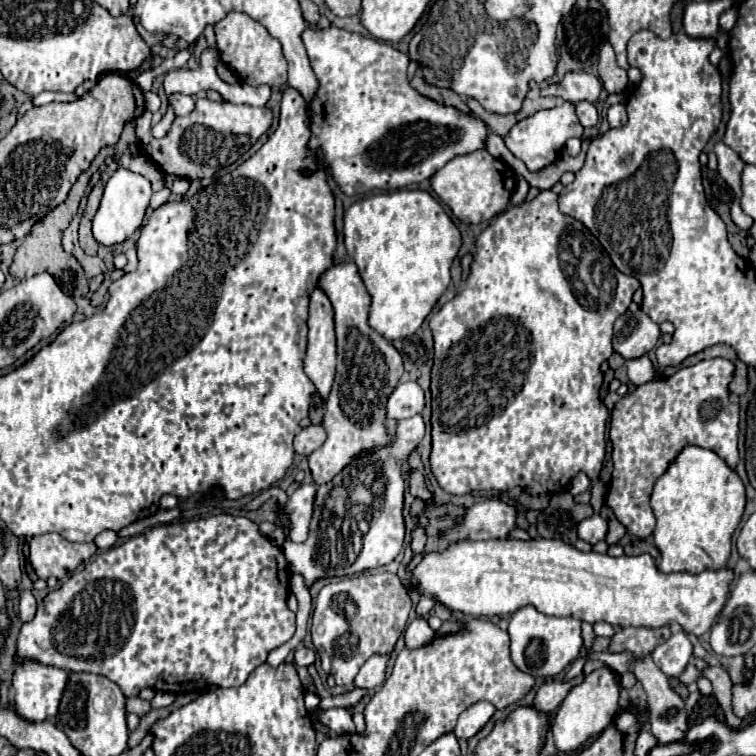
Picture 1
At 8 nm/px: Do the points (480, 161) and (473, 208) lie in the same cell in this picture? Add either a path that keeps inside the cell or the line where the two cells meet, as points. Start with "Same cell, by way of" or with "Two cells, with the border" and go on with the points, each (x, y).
Same cell, by way of (486, 186)

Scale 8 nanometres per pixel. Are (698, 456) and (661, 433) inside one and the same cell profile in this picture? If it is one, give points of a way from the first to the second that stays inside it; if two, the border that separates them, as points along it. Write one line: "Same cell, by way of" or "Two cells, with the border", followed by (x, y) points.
Two cells, with the border (658, 478), (664, 474), (668, 465), (674, 460), (674, 457), (686, 445), (697, 445), (698, 447), (711, 449), (722, 457), (732, 469), (735, 469)

